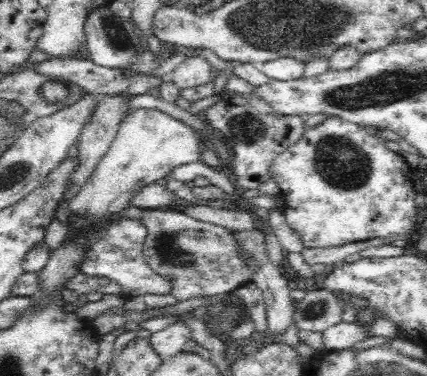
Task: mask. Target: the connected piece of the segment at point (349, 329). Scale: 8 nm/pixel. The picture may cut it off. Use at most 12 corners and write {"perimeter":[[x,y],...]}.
{"perimeter":[[339,322],[323,332],[326,351],[354,347],[371,325]]}

